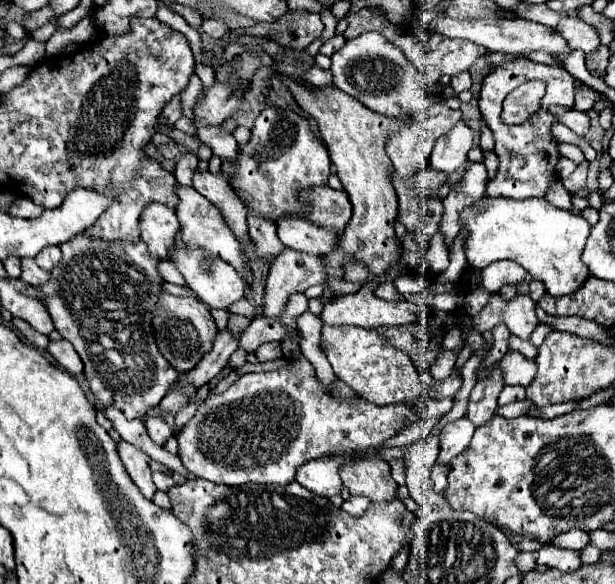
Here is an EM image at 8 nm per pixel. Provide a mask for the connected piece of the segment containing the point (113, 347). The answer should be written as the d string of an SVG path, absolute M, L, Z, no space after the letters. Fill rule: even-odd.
M86 234L76 236L70 242L60 244L62 260L52 268L46 284L28 286L22 290L26 296L36 296L44 302L54 328L64 340L68 340L78 356L84 362L84 376L90 384L90 390L96 400L104 406L116 406L124 412L128 420L140 418L148 408L156 406L170 386L176 382L176 368L162 356L152 332L152 318L156 310L158 296L162 292L162 276L158 272L160 258L152 258L142 240L138 242L120 242L120 240L102 240Z

